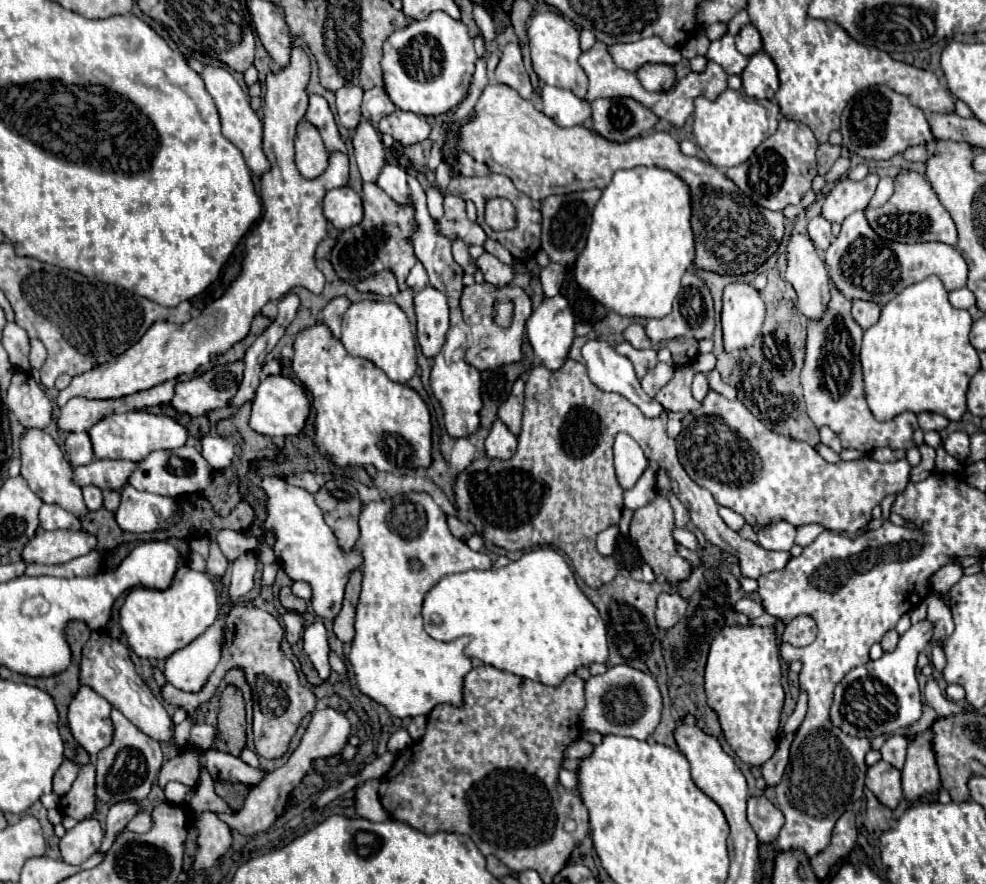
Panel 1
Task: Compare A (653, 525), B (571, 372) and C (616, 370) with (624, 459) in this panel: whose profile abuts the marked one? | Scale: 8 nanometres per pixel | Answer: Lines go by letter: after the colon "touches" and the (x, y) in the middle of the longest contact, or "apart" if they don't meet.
A: apart
B: touches (612, 455)
C: apart

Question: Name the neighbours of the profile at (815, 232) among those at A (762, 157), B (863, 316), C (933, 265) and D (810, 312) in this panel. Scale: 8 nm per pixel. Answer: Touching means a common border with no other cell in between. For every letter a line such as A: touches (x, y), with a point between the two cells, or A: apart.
A: apart
B: apart
C: touches (828, 246)
D: touches (813, 244)

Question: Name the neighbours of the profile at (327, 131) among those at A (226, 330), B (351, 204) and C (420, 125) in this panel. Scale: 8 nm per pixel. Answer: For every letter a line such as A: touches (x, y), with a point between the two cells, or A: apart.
A: touches (307, 106)
B: apart
C: apart

